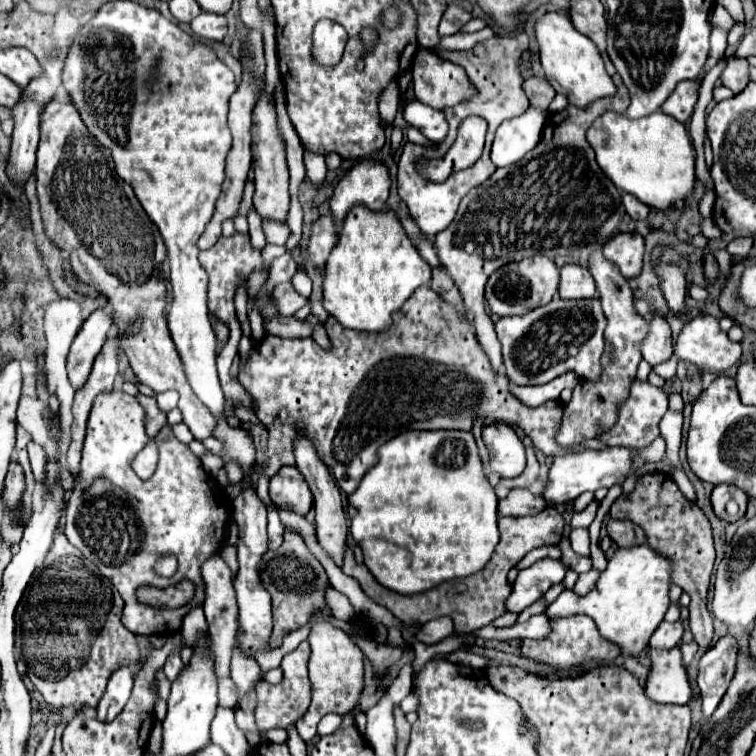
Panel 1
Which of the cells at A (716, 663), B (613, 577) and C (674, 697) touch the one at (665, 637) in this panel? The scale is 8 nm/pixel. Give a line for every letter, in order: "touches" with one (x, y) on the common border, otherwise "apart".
A: apart
B: touches (653, 632)
C: touches (663, 648)

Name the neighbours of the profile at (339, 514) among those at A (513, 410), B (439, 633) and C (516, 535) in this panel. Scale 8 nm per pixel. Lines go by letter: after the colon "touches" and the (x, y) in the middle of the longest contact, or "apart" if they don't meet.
A: touches (319, 458)
B: apart
C: touches (343, 553)

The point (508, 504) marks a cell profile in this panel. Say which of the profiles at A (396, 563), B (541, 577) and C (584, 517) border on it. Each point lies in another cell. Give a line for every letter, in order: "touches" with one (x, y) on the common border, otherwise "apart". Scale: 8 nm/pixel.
A: touches (497, 508)
B: apart
C: apart

